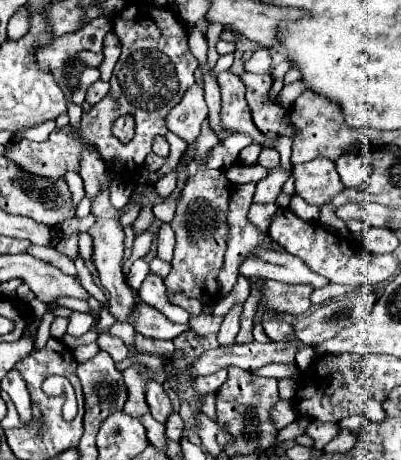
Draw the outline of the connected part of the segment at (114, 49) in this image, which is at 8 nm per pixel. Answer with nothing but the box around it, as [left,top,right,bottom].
[99,33,121,81]

